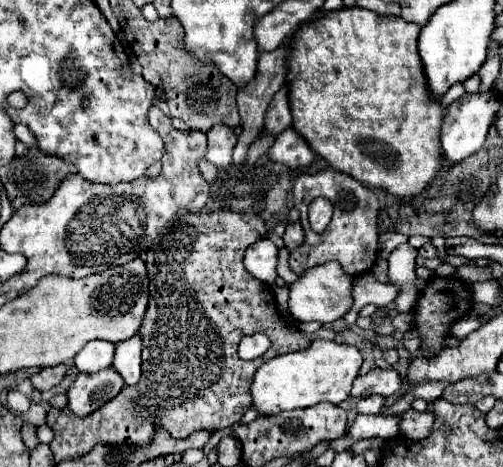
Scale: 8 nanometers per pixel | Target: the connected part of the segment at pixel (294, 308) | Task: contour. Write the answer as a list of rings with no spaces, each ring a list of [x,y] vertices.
[[[324,263],[322,267],[314,267],[308,273],[302,273],[302,277],[290,285],[288,309],[290,315],[300,323],[304,321],[332,323],[344,317],[350,311],[350,307],[352,307],[352,279],[338,271],[338,263]]]

